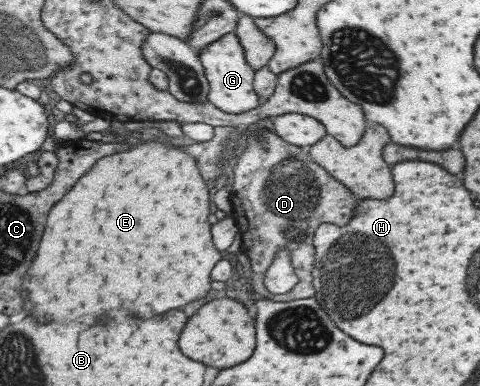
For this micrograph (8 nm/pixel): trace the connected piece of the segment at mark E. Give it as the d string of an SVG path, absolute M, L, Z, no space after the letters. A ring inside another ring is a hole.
M158 137L153 141L141 143L133 146L130 151L124 153L116 153L108 157L104 157L96 163L94 167L83 178L80 178L76 185L62 198L59 203L51 210L48 227L46 233L43 234L42 245L40 251L32 263L32 267L28 269L28 279L24 279L26 289L26 303L30 299L30 303L34 303L34 311L32 317L52 317L56 321L74 321L86 315L108 315L114 309L130 309L136 317L156 317L162 315L170 309L180 309L186 307L188 303L194 303L202 297L206 297L212 289L211 274L216 268L219 261L222 261L222 252L214 245L212 241L212 223L210 219L210 182L204 179L203 172L200 171L198 161L194 155L190 155L184 147L176 147L166 141L166 137Z

